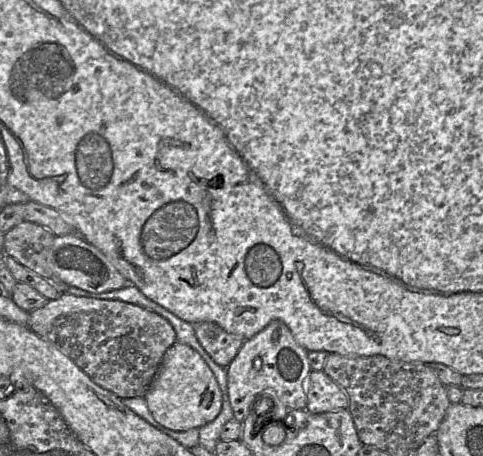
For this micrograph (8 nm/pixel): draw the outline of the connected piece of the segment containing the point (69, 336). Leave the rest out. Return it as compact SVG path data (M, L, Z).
M63 293L42 308L29 312L28 327L38 336L55 344L100 387L119 398L144 397L166 351L177 341L172 325L157 313L119 300L77 297Z

